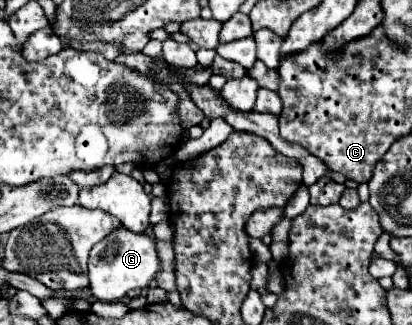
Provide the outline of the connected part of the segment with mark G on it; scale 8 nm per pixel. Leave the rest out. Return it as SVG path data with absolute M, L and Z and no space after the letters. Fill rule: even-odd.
M120 227L110 237L102 239L92 251L88 261L90 291L98 301L120 301L130 289L144 289L160 271L160 259L156 255L156 241L150 235L134 235Z

